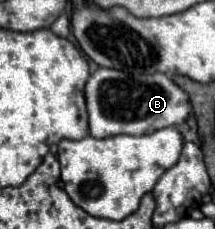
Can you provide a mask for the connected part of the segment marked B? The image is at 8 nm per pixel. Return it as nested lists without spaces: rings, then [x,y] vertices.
[[[98,68],[88,78],[84,96],[92,138],[108,138],[116,134],[150,134],[160,128],[182,124],[192,110],[188,94],[166,74],[142,74],[134,78],[122,70]]]

